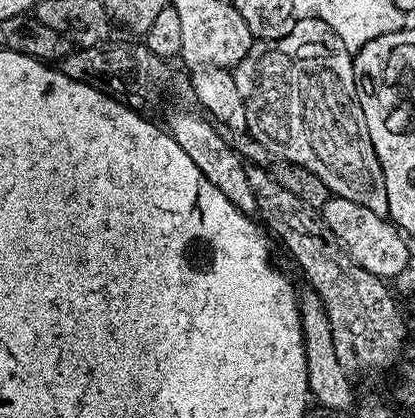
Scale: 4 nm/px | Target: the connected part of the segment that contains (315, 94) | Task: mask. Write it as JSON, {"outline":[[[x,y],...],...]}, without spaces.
{"outline":[[[298,18],[297,26],[291,28],[291,32],[279,39],[278,42],[254,41],[253,46],[247,52],[247,56],[232,71],[232,75],[245,101],[245,111],[247,112],[245,126],[251,137],[259,140],[260,144],[265,144],[275,158],[294,162],[296,165],[301,166],[302,170],[313,174],[317,180],[322,181],[329,189],[330,195],[343,200],[355,200],[355,204],[363,204],[363,208],[371,208],[371,212],[382,216],[388,215],[389,205],[387,204],[387,188],[383,180],[383,168],[375,156],[375,144],[371,144],[371,132],[367,132],[367,120],[363,120],[363,108],[359,108],[357,81],[353,78],[353,59],[349,50],[333,34],[332,28],[319,19]]]}

